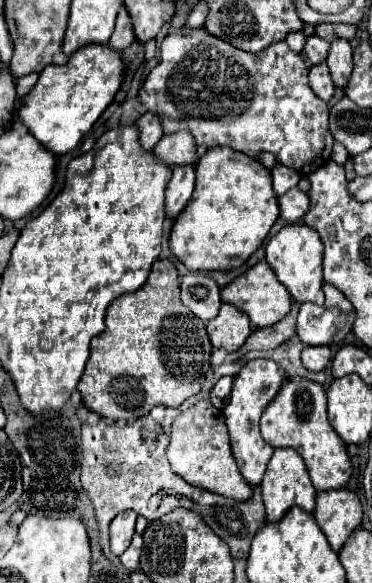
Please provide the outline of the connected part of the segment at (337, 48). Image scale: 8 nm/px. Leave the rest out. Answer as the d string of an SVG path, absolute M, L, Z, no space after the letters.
M334 38L330 42L330 52L326 56L326 64L330 68L334 84L338 88L344 88L346 80L350 76L350 68L352 68L352 46L350 46L350 42L344 38Z

